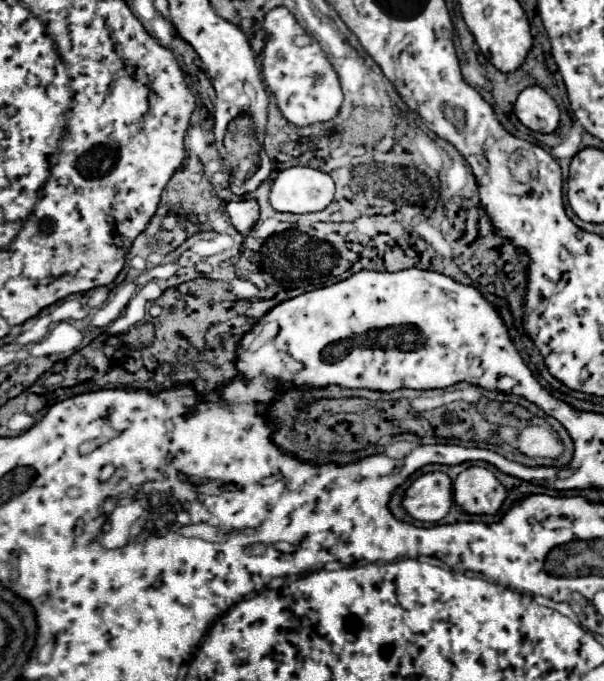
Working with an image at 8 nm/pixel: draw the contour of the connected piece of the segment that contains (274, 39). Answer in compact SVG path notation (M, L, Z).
M273 8L263 20L263 30L267 34L263 48L263 78L287 122L295 126L311 126L331 120L339 112L343 94L339 78L333 66L327 64L329 60L317 40L311 38L311 44L303 44L307 34L287 8Z

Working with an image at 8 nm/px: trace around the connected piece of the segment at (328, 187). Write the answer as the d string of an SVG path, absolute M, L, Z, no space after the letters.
M293 166L283 172L273 182L269 202L277 212L319 212L333 202L335 182L327 172Z

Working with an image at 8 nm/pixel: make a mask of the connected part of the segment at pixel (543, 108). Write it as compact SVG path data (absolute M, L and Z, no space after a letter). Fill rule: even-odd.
M529 86L513 104L513 114L529 130L539 134L555 132L559 126L559 108L555 100L539 86Z

